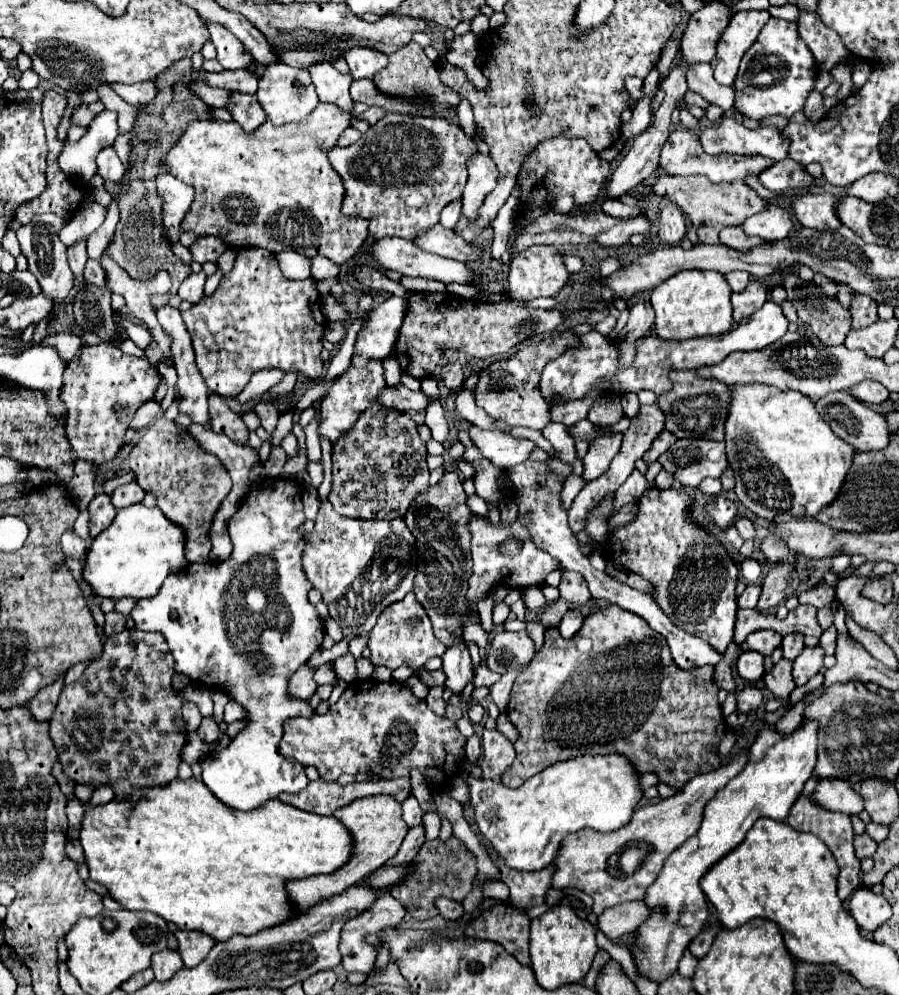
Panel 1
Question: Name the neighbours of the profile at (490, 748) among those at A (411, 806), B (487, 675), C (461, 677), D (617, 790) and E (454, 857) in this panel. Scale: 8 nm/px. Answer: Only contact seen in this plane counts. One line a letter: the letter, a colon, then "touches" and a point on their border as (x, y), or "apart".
A: apart
B: apart
C: apart
D: touches (491, 778)
E: apart

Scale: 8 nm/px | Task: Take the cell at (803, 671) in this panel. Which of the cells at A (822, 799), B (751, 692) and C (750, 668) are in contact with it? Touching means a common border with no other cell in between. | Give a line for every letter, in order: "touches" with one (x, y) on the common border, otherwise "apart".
A: apart
B: apart
C: apart

